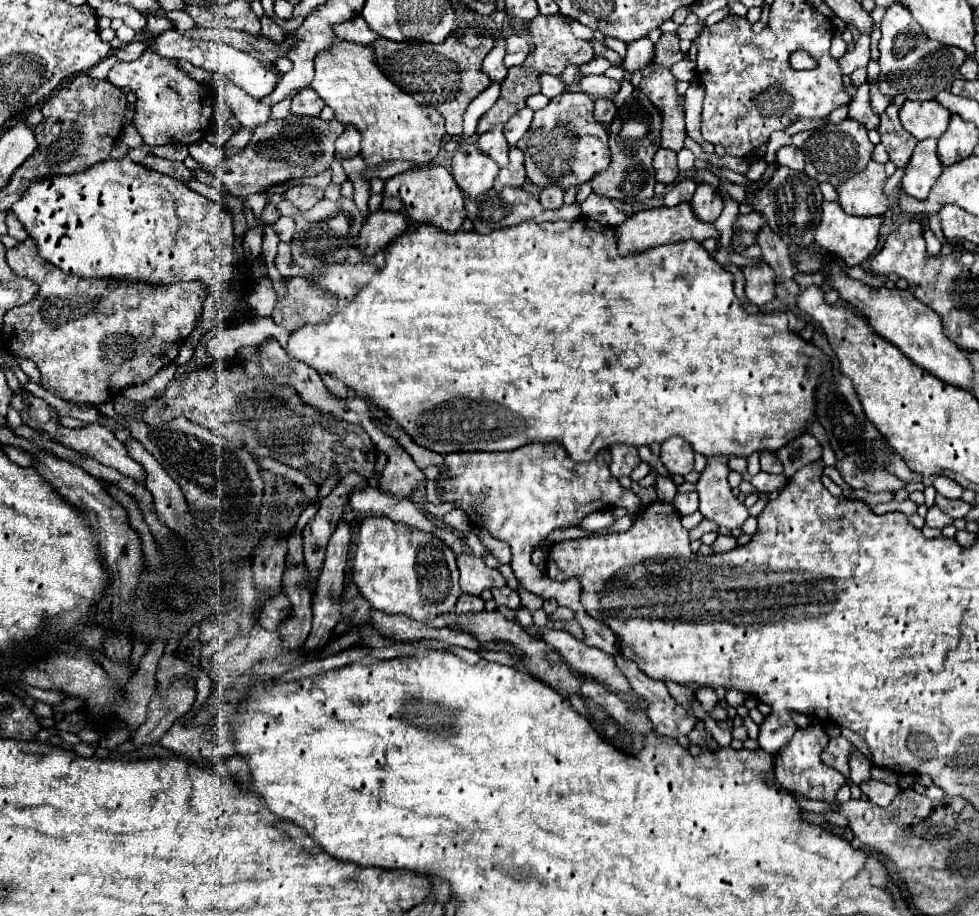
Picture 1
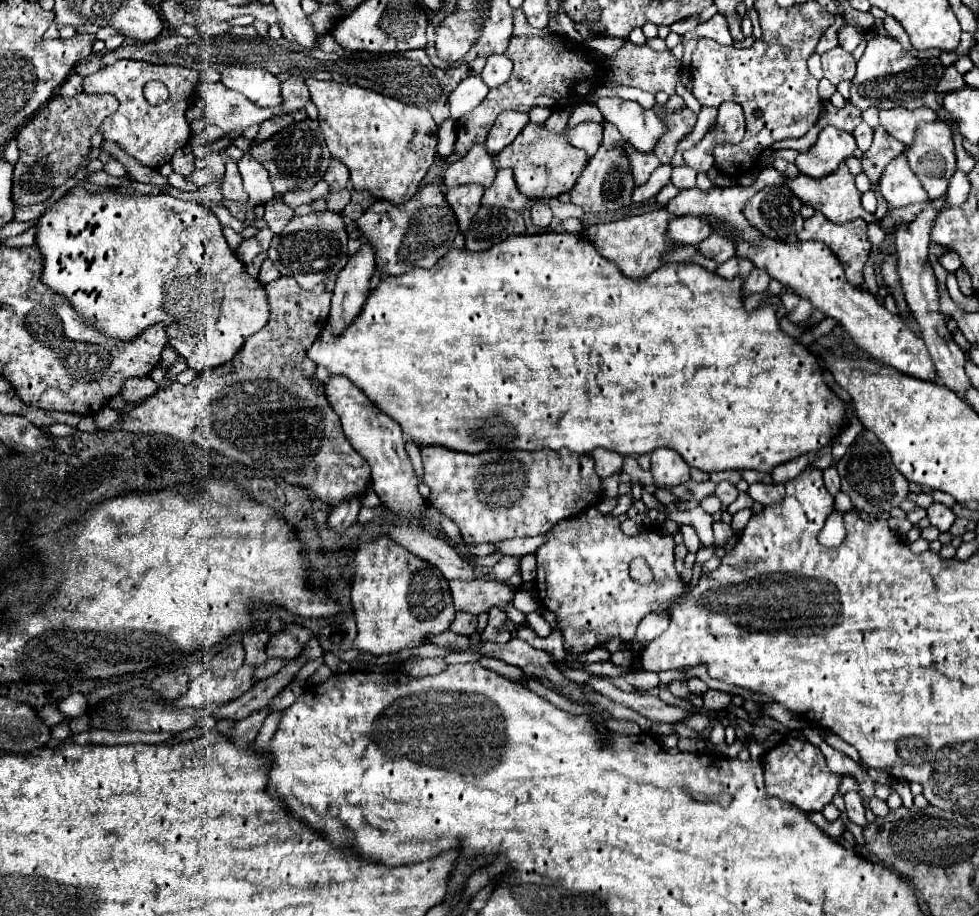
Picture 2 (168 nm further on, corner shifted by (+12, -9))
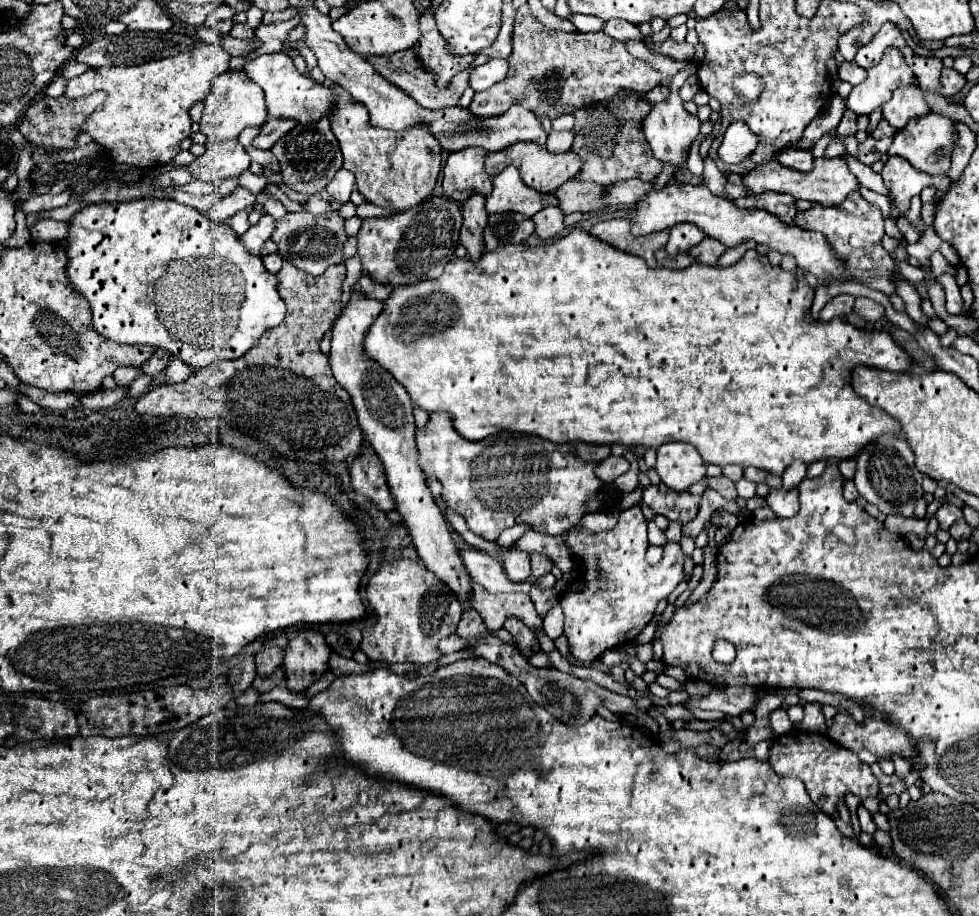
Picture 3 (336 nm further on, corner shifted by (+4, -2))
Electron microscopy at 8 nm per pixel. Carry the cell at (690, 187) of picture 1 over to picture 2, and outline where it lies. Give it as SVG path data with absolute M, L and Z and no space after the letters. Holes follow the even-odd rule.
M765 168L760 171L757 180L753 185L749 187L711 187L709 191L701 191L699 187L693 187L693 189L683 189L675 199L671 199L665 209L671 213L671 215L697 215L697 217L707 217L711 221L711 227L713 229L719 229L719 225L723 225L723 229L729 233L733 229L737 229L737 235L741 235L743 239L747 239L749 243L759 243L761 239L761 233L755 231L753 227L749 227L749 223L743 219L743 207L745 203L751 199L751 195L755 195L757 191L763 189L766 186L778 186L786 183L786 177L781 175L774 168Z

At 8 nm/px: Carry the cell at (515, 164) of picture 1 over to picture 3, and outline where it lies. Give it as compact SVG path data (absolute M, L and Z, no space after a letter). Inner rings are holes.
M507 166L493 180L493 192L487 196L487 212L521 212L533 216L547 206L559 206L559 198L553 194L541 194L525 186L521 174L515 166Z

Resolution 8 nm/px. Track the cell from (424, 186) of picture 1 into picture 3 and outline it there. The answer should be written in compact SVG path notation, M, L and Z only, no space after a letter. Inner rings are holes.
M431 194L421 204L395 212L391 216L365 218L357 234L359 256L363 268L373 280L383 284L417 284L421 280L439 278L445 264L453 258L459 230L461 230L461 208L451 198Z

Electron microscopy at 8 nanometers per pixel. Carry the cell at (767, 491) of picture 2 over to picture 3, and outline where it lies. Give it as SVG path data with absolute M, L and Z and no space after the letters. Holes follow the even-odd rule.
M779 488L779 490L769 490L767 494L767 506L781 518L791 518L793 514L797 514L799 510L799 500L797 500L797 490L785 490L785 488Z

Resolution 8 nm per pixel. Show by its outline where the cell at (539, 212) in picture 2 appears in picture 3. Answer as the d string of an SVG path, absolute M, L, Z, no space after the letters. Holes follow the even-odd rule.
M547 206L533 216L533 222L535 222L535 232L543 240L547 240L563 230L563 212L557 206Z

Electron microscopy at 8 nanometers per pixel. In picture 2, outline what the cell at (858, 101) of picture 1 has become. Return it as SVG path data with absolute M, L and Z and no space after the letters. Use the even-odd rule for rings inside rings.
M863 121L863 123L853 131L853 135L855 135L855 139L857 139L857 147L859 147L861 151L867 151L869 145L871 145L871 139L873 139L873 129Z

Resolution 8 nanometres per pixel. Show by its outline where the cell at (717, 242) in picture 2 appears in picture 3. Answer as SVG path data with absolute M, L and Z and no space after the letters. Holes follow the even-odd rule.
M705 238L701 244L693 246L693 250L689 250L689 254L693 258L699 258L703 264L709 264L709 266L717 266L717 260L721 258L721 254L727 250L725 244L721 244L719 240L715 238Z

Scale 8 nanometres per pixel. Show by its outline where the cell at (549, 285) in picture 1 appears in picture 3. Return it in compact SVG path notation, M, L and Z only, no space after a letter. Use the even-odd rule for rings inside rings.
M577 226L551 244L507 244L501 246L499 252L483 252L477 262L471 258L451 258L439 278L423 280L413 286L397 286L385 300L383 312L367 330L363 352L369 360L375 360L379 366L383 366L399 384L403 384L413 400L413 406L423 408L429 414L451 414L453 428L463 438L473 442L501 430L541 436L553 444L625 444L657 450L665 442L687 442L697 448L705 464L737 464L741 468L755 466L781 476L793 460L811 464L815 460L855 458L857 450L861 450L865 442L879 438L885 432L903 436L895 418L887 416L887 412L881 408L869 406L865 398L855 396L855 390L851 388L851 370L857 364L865 364L893 372L907 372L911 358L893 342L887 332L863 332L841 318L835 318L827 324L807 322L805 312L813 302L813 290L809 288L807 280L797 280L793 276L791 282L791 276L791 272L785 272L779 266L773 268L767 256L759 256L755 250L749 250L745 258L733 268L705 264L691 264L683 270L671 270L663 266L649 268L643 258L621 252Z

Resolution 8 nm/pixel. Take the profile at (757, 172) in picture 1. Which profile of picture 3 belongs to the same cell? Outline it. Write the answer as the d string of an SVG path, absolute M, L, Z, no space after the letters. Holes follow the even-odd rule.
M699 134L691 146L688 162L686 163L686 166L688 164L688 169L691 171L691 173L697 176L702 175L703 167L704 167L703 165L704 161L699 155L699 149L700 149L702 140L703 138Z

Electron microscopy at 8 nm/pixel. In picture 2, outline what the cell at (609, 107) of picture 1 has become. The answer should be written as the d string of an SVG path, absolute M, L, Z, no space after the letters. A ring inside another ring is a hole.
M595 121L581 123L575 129L569 129L565 133L565 137L573 147L583 149L589 157L593 157L593 153L597 153L599 143L603 139L603 127L601 127L601 123L595 123Z

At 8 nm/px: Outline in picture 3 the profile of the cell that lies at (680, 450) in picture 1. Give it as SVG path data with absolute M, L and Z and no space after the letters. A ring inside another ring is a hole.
M667 442L657 450L655 466L661 482L673 490L687 490L705 478L705 462L691 444Z

